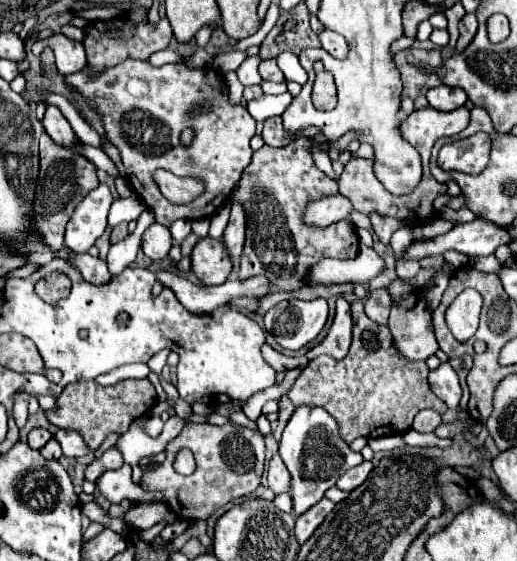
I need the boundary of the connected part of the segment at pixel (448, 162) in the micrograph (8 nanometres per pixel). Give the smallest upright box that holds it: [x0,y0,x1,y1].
[439,134,491,174]

